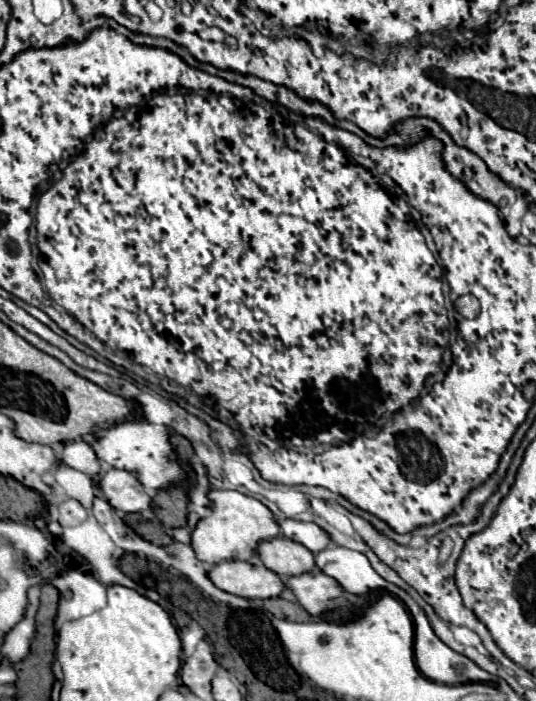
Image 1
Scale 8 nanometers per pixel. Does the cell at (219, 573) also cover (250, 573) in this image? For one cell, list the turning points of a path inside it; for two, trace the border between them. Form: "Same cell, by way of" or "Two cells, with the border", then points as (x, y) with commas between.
Same cell, by way of (235, 576)

